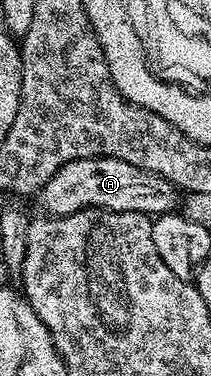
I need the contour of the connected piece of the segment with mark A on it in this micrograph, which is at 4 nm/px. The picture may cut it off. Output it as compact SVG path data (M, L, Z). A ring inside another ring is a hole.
M81 158L64 164L44 184L36 195L47 215L63 218L81 210L115 210L116 212L140 212L157 216L169 214L179 205L180 191L164 176L156 176L136 164L128 164L119 158Z

